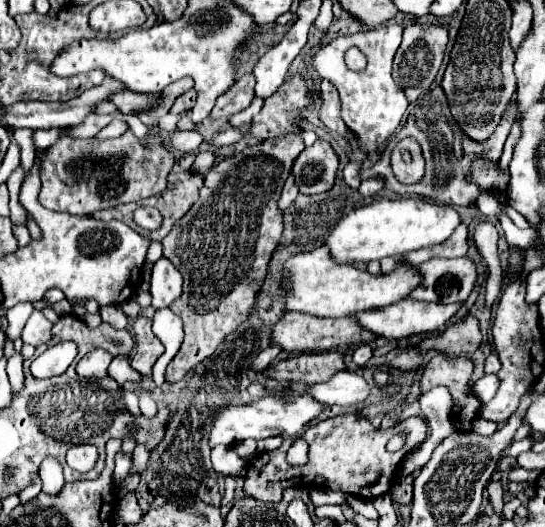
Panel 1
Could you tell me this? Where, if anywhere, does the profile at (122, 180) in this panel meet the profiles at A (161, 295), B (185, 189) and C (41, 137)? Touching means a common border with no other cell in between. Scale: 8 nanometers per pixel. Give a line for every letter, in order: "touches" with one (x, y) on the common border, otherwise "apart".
A: apart
B: touches (159, 192)
C: touches (56, 141)

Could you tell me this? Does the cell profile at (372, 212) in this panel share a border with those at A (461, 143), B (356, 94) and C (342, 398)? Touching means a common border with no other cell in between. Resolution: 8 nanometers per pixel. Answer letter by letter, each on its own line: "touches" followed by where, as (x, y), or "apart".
A: touches (425, 199)
B: apart
C: apart

